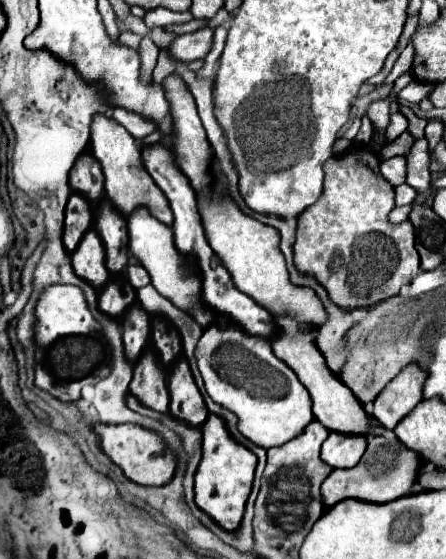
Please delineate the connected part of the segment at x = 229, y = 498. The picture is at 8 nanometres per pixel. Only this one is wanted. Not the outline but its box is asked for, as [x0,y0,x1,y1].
[195,415,257,533]

